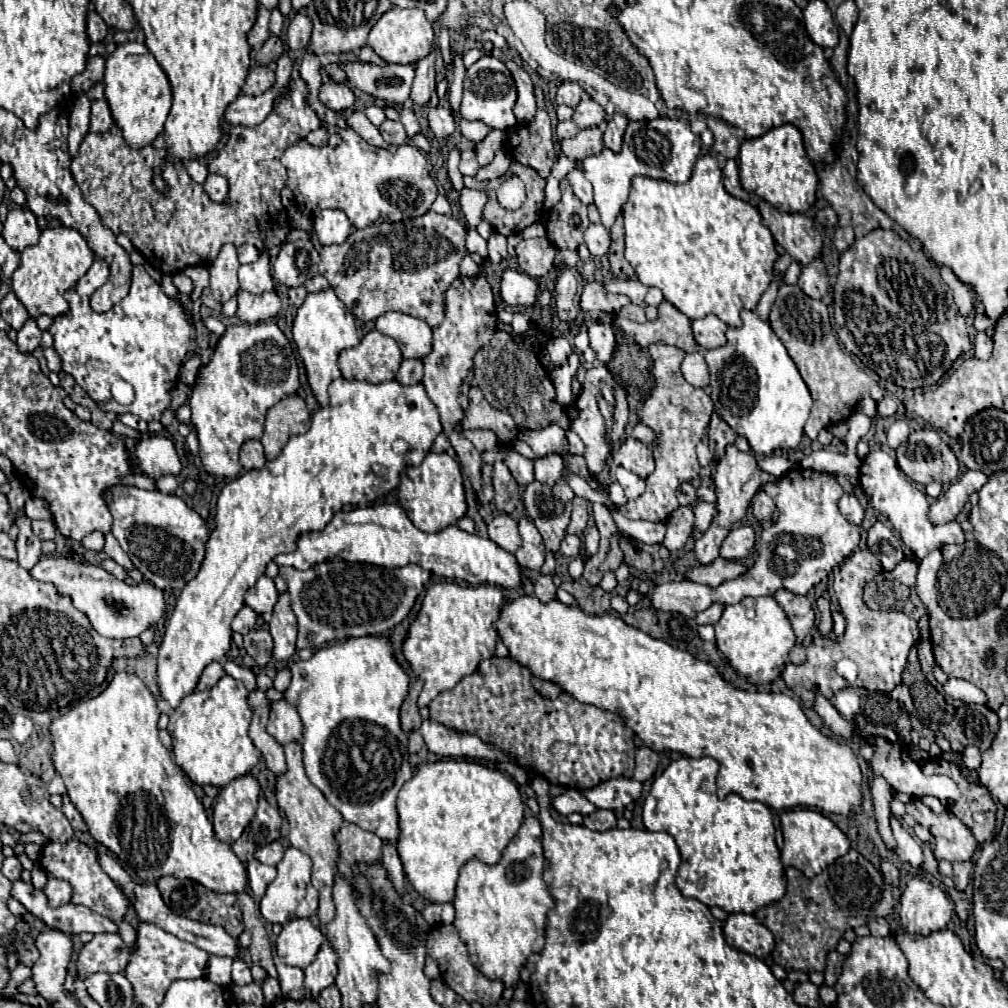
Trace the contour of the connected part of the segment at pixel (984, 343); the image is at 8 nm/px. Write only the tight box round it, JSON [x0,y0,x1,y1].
[973,333,993,359]

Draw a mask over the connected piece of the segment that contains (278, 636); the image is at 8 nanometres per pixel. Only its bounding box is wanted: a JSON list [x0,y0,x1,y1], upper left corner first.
[269,593,297,661]

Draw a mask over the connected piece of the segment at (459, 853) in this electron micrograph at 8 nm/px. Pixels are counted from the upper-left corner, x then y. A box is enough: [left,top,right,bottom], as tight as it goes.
[397,759,525,903]

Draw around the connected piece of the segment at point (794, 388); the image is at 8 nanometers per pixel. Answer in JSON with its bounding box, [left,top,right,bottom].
[705,309,811,455]

